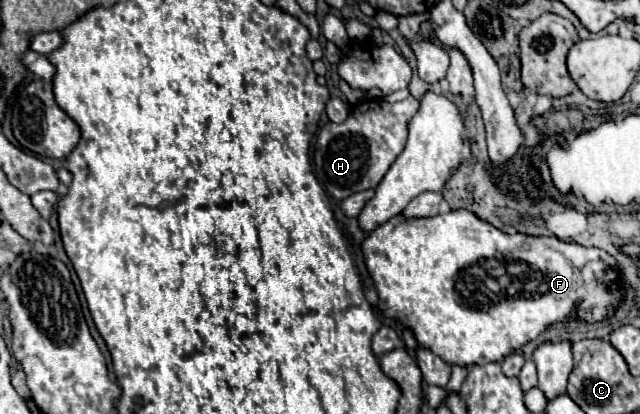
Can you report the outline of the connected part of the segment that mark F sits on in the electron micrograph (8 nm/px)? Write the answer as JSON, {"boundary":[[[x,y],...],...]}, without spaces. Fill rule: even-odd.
{"boundary":[[[455,209],[449,211],[445,215],[435,215],[435,217],[427,217],[427,219],[411,219],[405,215],[395,215],[391,217],[387,223],[379,225],[377,229],[373,229],[371,233],[367,233],[367,237],[361,243],[361,251],[365,257],[365,265],[367,271],[375,283],[375,289],[379,293],[379,309],[387,319],[397,321],[403,329],[409,329],[413,333],[413,337],[417,339],[421,349],[429,349],[433,351],[437,357],[441,357],[447,365],[485,365],[491,361],[499,361],[501,357],[517,351],[519,347],[523,347],[527,341],[533,341],[547,325],[555,323],[555,321],[565,321],[571,315],[571,309],[575,303],[579,303],[577,309],[577,317],[587,319],[587,321],[601,321],[609,311],[611,305],[617,303],[619,299],[619,273],[615,267],[615,259],[595,247],[583,247],[577,243],[563,243],[557,237],[527,237],[521,233],[509,235],[503,233],[499,229],[495,229],[493,225],[481,221],[477,215],[473,215],[467,209]]]}

